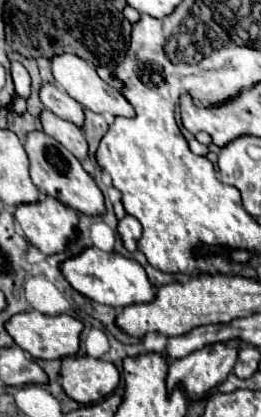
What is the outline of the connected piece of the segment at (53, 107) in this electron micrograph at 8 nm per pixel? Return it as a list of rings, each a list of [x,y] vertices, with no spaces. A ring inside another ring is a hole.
[[[42,83],[40,85],[40,101],[46,105],[46,109],[56,113],[58,117],[72,121],[78,127],[82,125],[82,121],[84,121],[82,105],[78,101],[74,101],[64,89],[60,89],[52,83]]]

